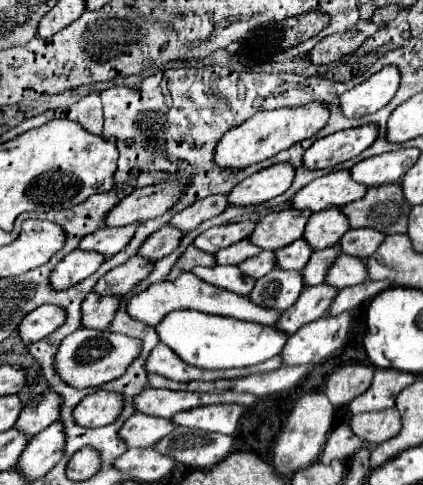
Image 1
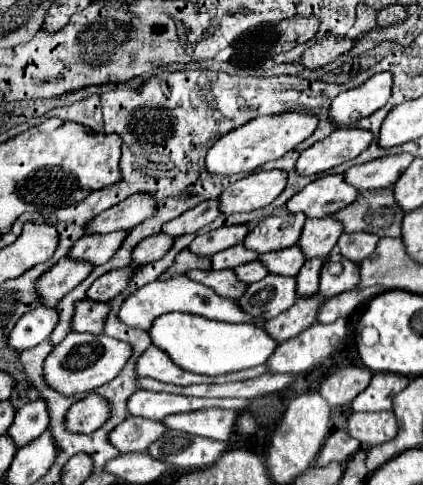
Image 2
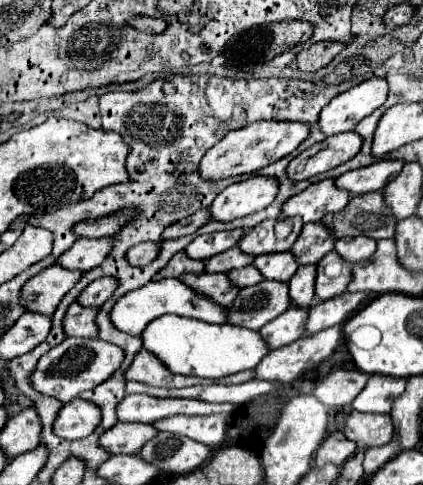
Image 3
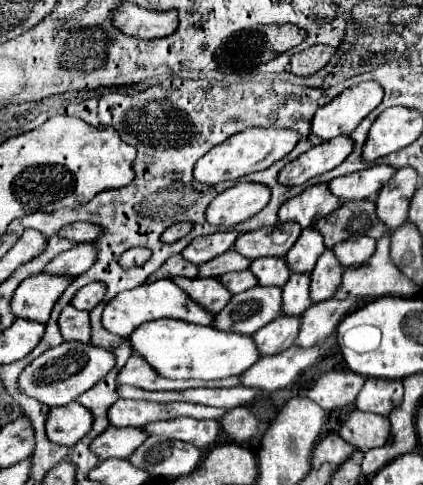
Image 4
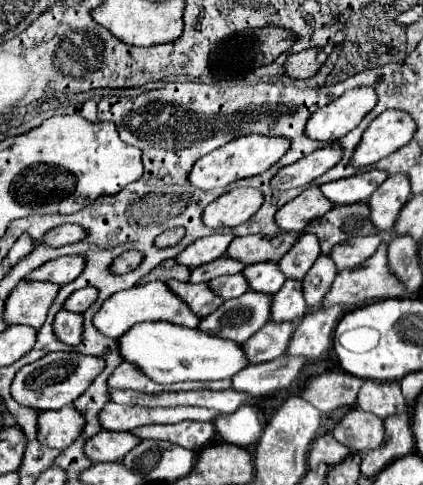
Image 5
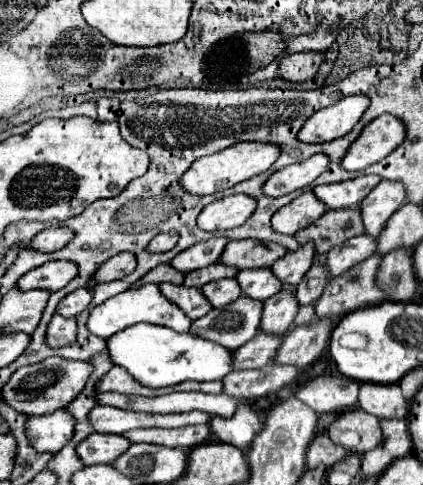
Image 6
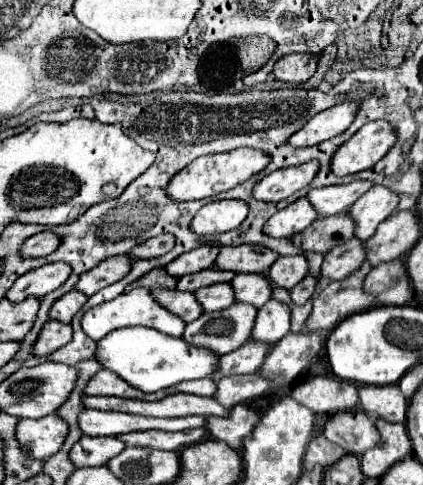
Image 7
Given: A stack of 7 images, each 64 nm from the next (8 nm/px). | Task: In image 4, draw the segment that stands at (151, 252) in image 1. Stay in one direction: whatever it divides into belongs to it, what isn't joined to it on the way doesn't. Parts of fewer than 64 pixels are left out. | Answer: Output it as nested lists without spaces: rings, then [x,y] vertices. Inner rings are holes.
[[[130,248],[120,256],[120,266],[122,268],[134,268],[134,266],[142,266],[146,260],[150,258],[150,250],[148,248]]]

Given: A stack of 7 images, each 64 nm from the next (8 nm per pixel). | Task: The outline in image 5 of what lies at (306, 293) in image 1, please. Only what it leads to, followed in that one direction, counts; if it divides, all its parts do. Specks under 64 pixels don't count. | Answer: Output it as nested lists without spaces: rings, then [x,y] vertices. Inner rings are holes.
[[[268,322],[264,328],[260,328],[248,342],[242,344],[244,356],[248,356],[250,364],[262,364],[268,360],[274,360],[284,354],[284,348],[288,346],[288,340],[294,332],[296,324],[272,324]]]

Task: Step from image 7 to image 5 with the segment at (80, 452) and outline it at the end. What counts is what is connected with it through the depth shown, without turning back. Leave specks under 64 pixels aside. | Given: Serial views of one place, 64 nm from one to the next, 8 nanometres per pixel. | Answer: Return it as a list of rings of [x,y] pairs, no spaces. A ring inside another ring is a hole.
[[[100,430],[84,444],[84,454],[92,462],[120,462],[140,438],[130,436],[130,432],[106,432]]]

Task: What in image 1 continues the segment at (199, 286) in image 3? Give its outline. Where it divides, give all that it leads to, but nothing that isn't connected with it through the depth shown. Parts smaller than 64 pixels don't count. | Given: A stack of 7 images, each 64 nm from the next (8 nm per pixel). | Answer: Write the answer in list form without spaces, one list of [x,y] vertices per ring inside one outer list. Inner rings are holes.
[[[214,266],[214,268],[194,268],[192,270],[194,276],[198,276],[200,280],[216,286],[216,288],[224,288],[228,292],[236,292],[240,296],[246,296],[252,286],[254,280],[244,276],[238,266]]]

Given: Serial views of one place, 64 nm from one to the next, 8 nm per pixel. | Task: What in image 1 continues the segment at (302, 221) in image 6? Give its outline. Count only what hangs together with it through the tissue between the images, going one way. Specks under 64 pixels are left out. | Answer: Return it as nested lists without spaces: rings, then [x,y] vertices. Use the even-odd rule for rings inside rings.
[[[348,170],[330,172],[296,192],[292,198],[292,208],[310,210],[312,214],[316,214],[328,208],[342,208],[362,198],[364,194],[366,186],[354,182]]]

